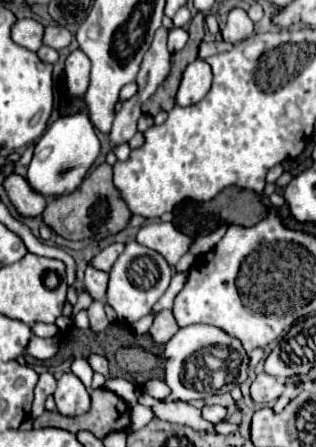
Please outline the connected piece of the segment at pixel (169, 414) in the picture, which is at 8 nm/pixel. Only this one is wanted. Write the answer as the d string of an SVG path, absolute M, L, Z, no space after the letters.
M141 395L139 403L149 407L157 419L165 419L165 421L177 423L177 425L187 425L187 427L193 427L197 431L213 431L213 425L207 423L201 417L199 407L193 407L189 403L183 403L183 401L159 401L159 399L153 399L149 395Z

